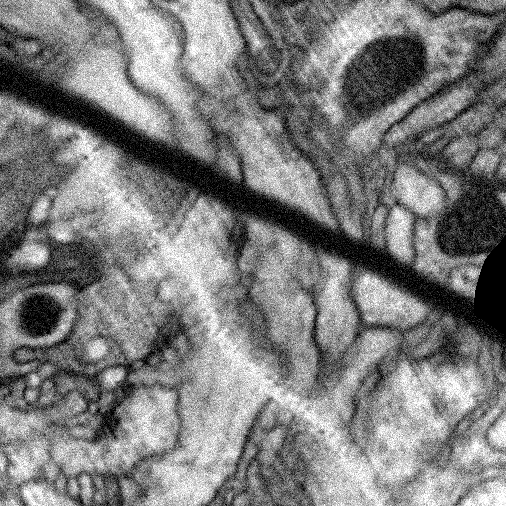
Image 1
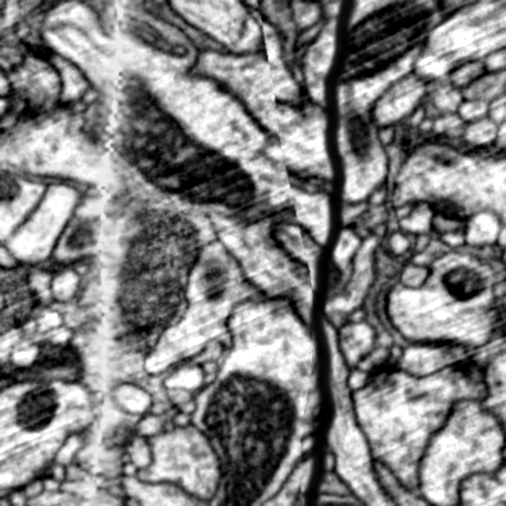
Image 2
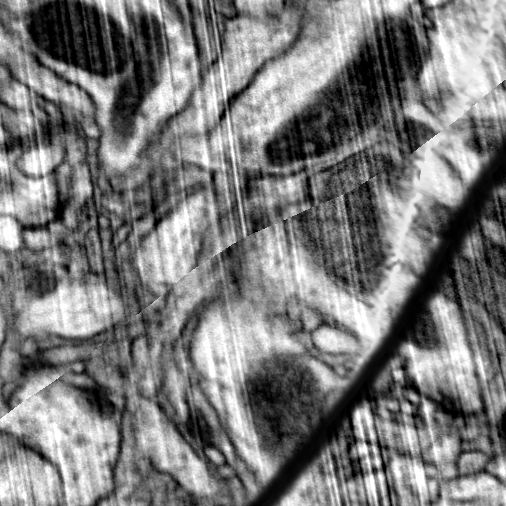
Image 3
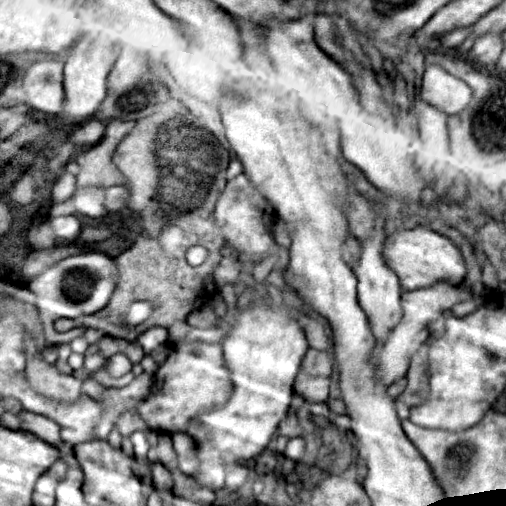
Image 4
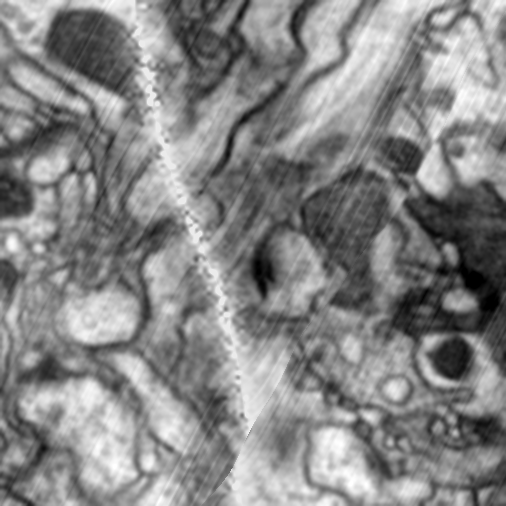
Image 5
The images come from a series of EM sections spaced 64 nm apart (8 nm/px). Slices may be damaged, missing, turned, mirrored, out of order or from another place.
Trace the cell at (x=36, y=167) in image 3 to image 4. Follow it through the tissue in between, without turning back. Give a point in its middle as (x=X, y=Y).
(x=447, y=95)

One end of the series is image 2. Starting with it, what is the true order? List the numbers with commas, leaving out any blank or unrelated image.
2, 3, 5, 1, 4

